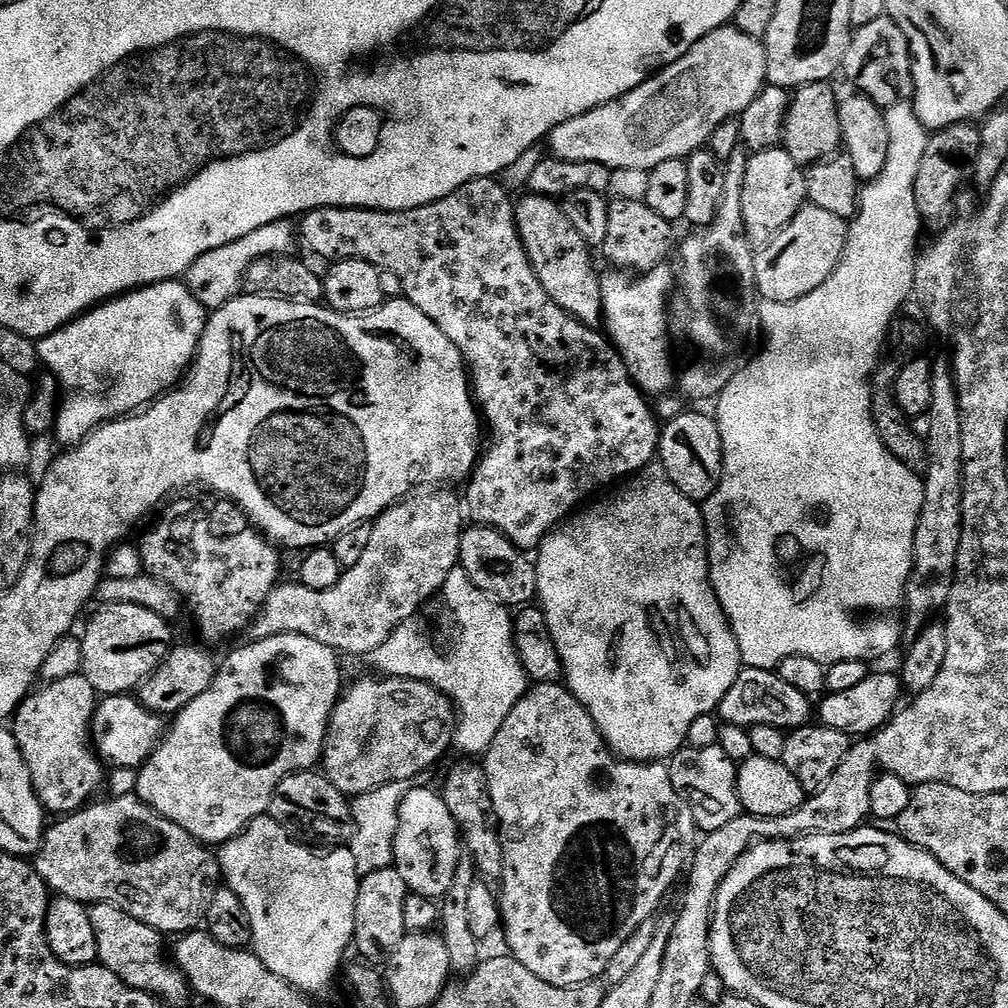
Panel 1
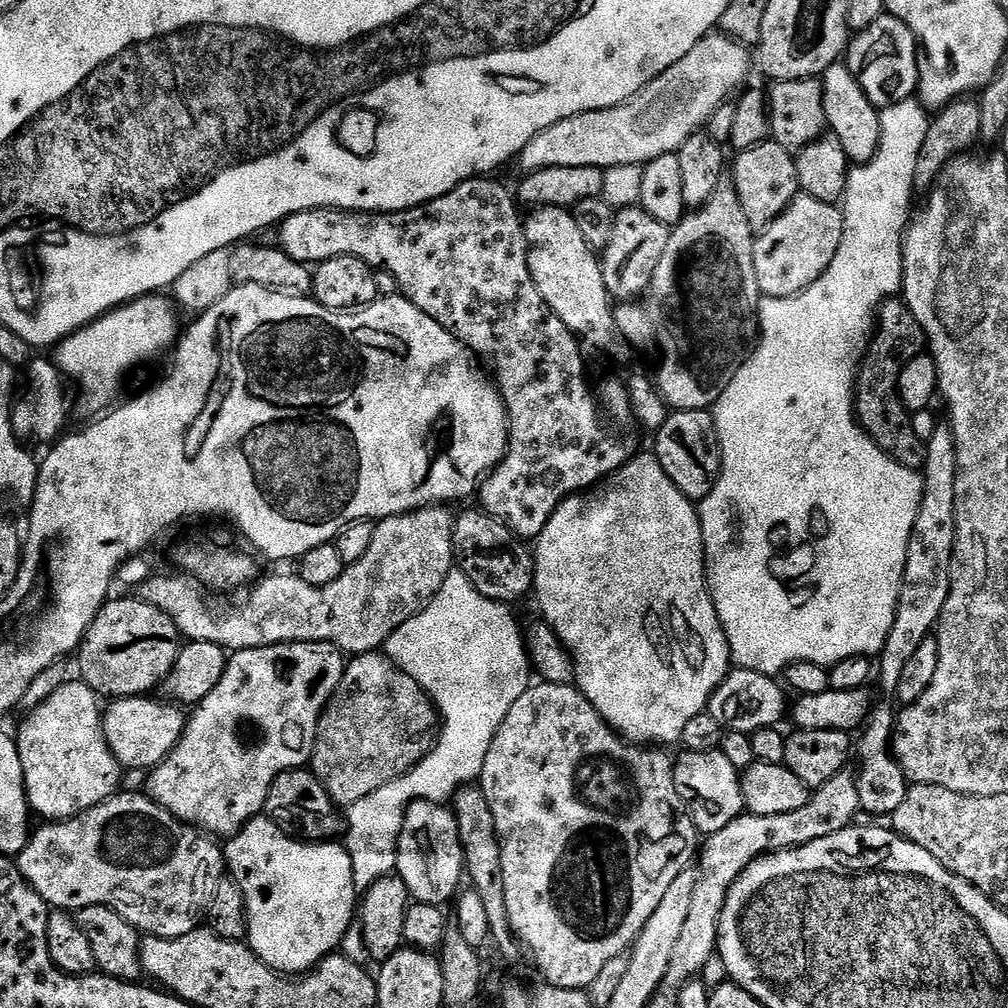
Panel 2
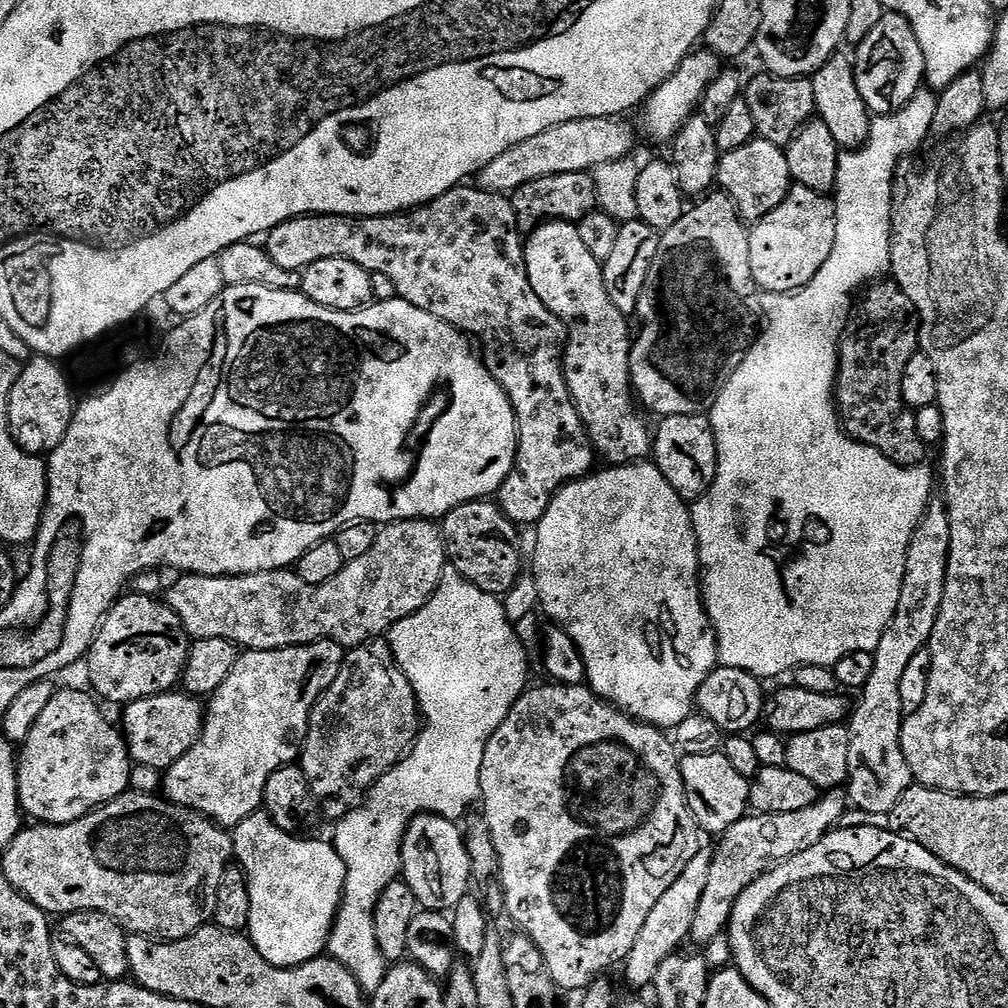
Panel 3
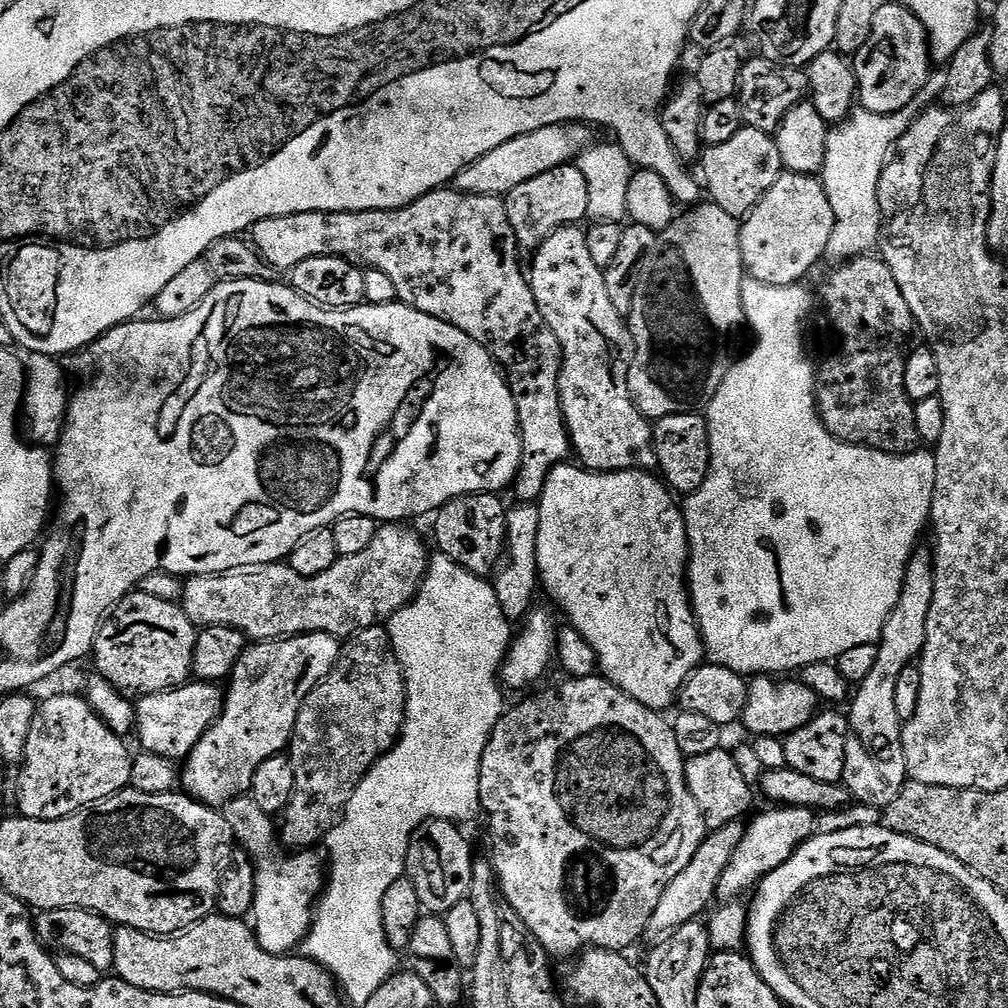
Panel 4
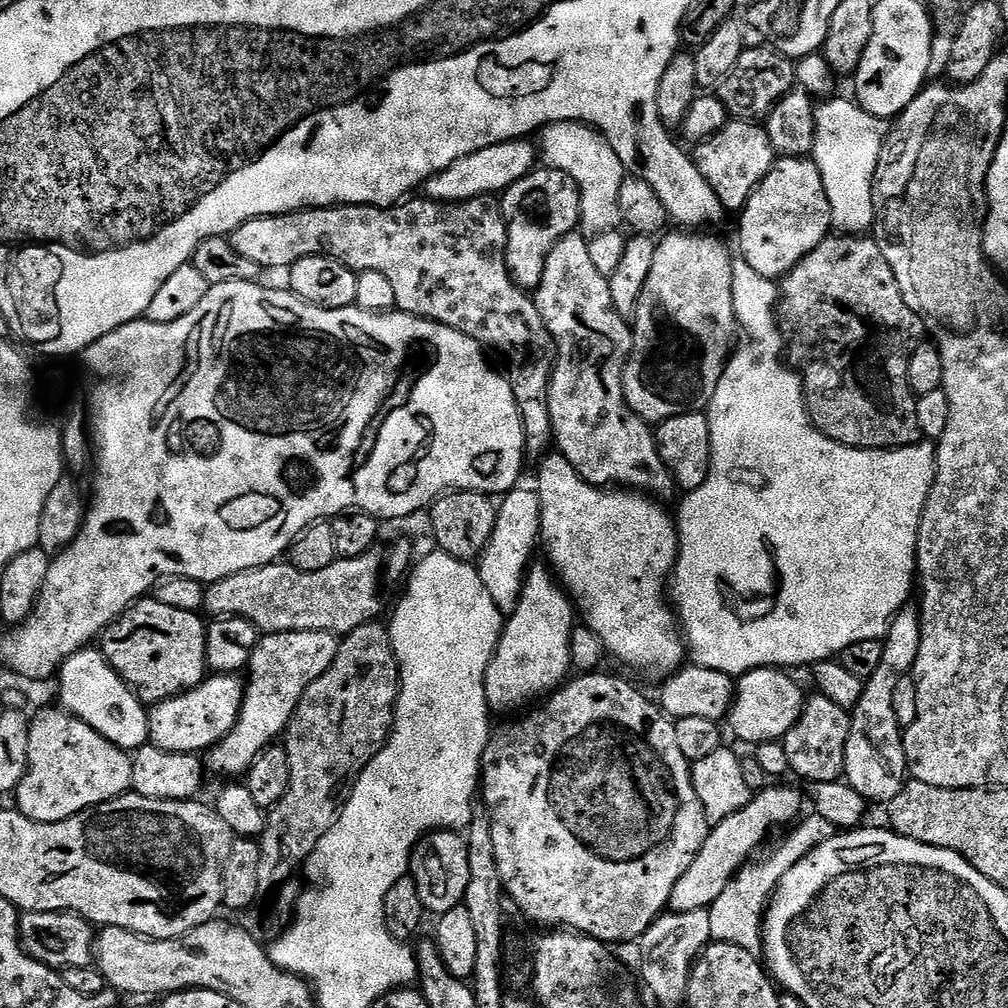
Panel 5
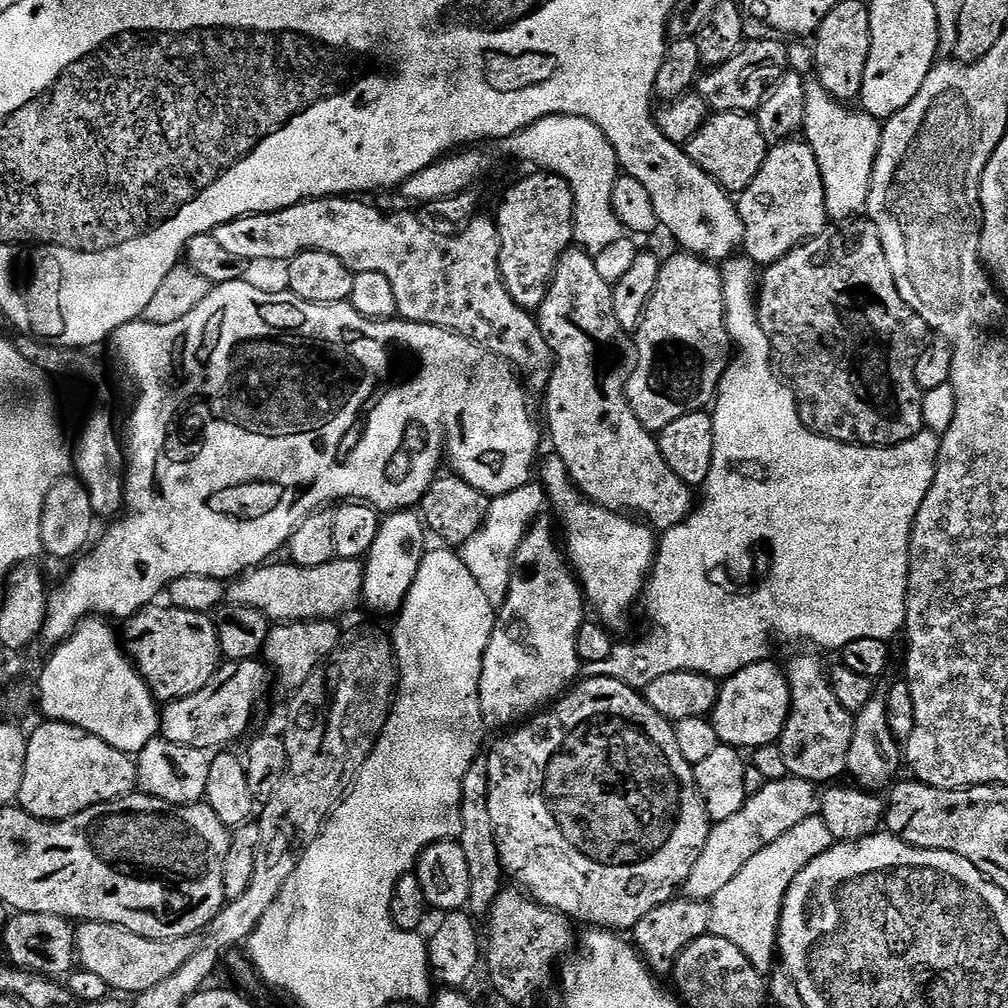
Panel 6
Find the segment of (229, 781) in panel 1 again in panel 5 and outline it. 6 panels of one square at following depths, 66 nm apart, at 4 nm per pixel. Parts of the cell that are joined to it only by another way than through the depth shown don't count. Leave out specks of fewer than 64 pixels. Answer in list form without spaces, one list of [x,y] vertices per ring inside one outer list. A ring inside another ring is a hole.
[[[270,632],[261,635],[246,669],[244,701],[238,722],[207,753],[206,764],[220,776],[240,778],[265,748],[287,733],[288,723],[306,691],[334,662],[340,640],[330,632]]]

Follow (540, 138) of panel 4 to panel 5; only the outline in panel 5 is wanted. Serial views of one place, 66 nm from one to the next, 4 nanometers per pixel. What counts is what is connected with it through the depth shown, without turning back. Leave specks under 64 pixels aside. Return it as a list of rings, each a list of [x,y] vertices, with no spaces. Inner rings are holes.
[[[531,139],[507,140],[501,144],[486,146],[486,150],[478,150],[446,166],[446,170],[434,174],[422,185],[422,192],[427,199],[438,204],[461,204],[464,200],[473,200],[479,196],[491,197],[514,186],[514,182],[521,180],[526,173],[537,167],[537,164],[538,148]]]

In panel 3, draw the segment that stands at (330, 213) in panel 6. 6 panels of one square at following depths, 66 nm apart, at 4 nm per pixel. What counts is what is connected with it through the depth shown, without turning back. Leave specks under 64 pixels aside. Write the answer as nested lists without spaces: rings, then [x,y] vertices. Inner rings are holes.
[[[478,186],[468,187],[452,188],[446,194],[434,198],[428,204],[421,204],[420,207],[406,212],[398,212],[394,216],[359,217],[325,216],[323,214],[296,216],[293,220],[282,222],[278,227],[267,233],[266,241],[268,240],[268,244],[266,243],[266,251],[270,254],[270,258],[274,258],[274,262],[278,262],[278,266],[282,266],[282,270],[290,270],[291,272],[300,272],[322,258],[346,258],[347,260],[358,262],[358,266],[362,266],[367,272],[386,274],[390,278],[390,282],[394,282],[396,295],[399,299],[410,302],[410,306],[418,306],[418,310],[426,310],[426,314],[434,314],[434,318],[446,322],[452,328],[457,328],[458,331],[463,332],[465,336],[475,341],[484,364],[488,367],[494,379],[500,383],[502,390],[508,396],[510,403],[512,403],[512,408],[516,411],[516,461],[506,478],[506,482],[502,482],[502,486],[499,492],[496,493],[494,500],[495,503],[499,504],[500,511],[513,524],[517,526],[523,526],[523,524],[535,526],[540,523],[542,514],[546,514],[554,494],[560,487],[564,484],[570,484],[574,480],[580,480],[593,471],[592,456],[594,460],[594,449],[589,441],[587,432],[584,431],[584,424],[580,421],[576,403],[572,401],[568,383],[564,381],[564,366],[561,360],[562,332],[558,327],[558,321],[552,315],[552,311],[542,302],[542,298],[538,298],[538,294],[534,294],[534,286],[530,286],[530,278],[524,265],[524,240],[522,236],[519,236],[521,233],[518,231],[516,215],[512,209],[512,201],[507,195],[498,192],[487,192]]]

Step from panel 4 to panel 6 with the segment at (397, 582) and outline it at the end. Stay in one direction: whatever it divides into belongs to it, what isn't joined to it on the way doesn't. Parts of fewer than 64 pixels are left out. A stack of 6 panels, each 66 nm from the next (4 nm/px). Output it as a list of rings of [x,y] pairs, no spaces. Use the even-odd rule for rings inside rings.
[[[331,560],[326,566],[303,568],[291,562],[276,564],[268,562],[253,568],[233,579],[227,585],[226,596],[231,603],[245,604],[258,610],[270,622],[291,624],[293,620],[336,620],[343,612],[348,612],[356,603],[360,604],[363,590],[364,564],[359,560]]]

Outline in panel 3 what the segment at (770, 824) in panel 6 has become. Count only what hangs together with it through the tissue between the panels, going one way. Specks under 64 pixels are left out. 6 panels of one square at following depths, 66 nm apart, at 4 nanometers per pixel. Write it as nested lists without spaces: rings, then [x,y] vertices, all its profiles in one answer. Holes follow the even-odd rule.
[[[702,850],[686,862],[682,874],[674,878],[670,890],[658,898],[654,910],[646,917],[646,923],[638,934],[638,939],[634,941],[634,946],[630,950],[627,960],[622,965],[624,976],[636,988],[648,988],[652,980],[658,974],[658,966],[668,956],[677,955],[679,946],[683,940],[687,941],[692,934],[694,926],[694,913],[698,910],[698,901],[702,898],[702,890],[706,888],[706,874],[710,874],[710,862],[712,861],[712,852]]]

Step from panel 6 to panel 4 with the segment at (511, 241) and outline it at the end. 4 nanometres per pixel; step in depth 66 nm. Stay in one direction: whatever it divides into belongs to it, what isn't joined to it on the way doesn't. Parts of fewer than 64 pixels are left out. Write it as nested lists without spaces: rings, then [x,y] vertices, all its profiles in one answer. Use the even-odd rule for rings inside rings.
[[[570,163],[554,170],[546,170],[546,174],[538,174],[538,178],[522,182],[522,186],[514,186],[514,190],[508,192],[504,205],[510,218],[510,226],[516,235],[517,245],[521,249],[535,250],[559,228],[579,225],[580,219],[588,216],[589,202],[586,178],[582,178],[582,172],[575,163]]]

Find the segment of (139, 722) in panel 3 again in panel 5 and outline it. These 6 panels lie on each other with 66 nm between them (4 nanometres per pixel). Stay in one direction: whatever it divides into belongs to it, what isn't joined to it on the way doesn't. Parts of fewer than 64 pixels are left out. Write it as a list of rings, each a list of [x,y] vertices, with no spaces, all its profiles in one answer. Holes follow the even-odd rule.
[[[212,674],[203,680],[197,688],[191,688],[189,692],[184,692],[180,696],[151,705],[148,708],[150,743],[170,752],[207,753],[219,740],[226,738],[226,734],[230,734],[230,730],[238,722],[244,701],[244,686],[245,681],[239,675]]]

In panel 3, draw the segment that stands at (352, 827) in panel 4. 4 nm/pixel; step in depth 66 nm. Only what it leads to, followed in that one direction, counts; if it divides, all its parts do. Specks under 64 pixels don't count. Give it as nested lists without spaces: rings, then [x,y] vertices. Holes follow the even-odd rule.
[[[455,570],[445,571],[440,585],[436,587],[432,597],[427,600],[414,614],[410,614],[406,618],[402,618],[397,624],[392,625],[386,633],[386,639],[390,647],[392,647],[392,658],[396,661],[396,667],[401,668],[406,674],[406,678],[412,683],[412,689],[416,695],[416,701],[420,707],[422,717],[422,727],[420,735],[416,737],[416,743],[407,756],[402,757],[396,765],[377,782],[373,788],[365,796],[363,804],[359,808],[353,808],[343,820],[335,825],[336,837],[334,843],[338,854],[344,859],[346,866],[346,882],[344,883],[344,901],[340,903],[340,911],[336,914],[336,921],[332,927],[332,935],[328,937],[327,951],[332,959],[337,960],[346,966],[346,970],[350,972],[358,981],[361,989],[365,993],[371,994],[378,990],[378,986],[382,986],[382,978],[386,971],[386,961],[382,950],[378,950],[378,940],[374,938],[374,910],[378,898],[382,894],[382,890],[386,890],[386,886],[390,886],[390,882],[394,882],[401,875],[402,865],[400,862],[400,851],[404,845],[404,835],[410,826],[410,822],[415,816],[430,815],[430,816],[445,816],[447,820],[459,821],[461,818],[469,815],[468,807],[474,805],[480,799],[480,775],[482,774],[482,758],[486,754],[486,746],[490,742],[490,738],[494,734],[494,730],[498,730],[498,726],[502,726],[502,722],[506,718],[506,714],[510,714],[510,710],[514,706],[514,702],[518,697],[524,695],[529,687],[528,681],[528,656],[524,653],[524,644],[516,637],[517,630],[514,624],[508,620],[506,610],[504,609],[504,601],[501,597],[494,594],[486,594],[486,590],[478,590],[478,586],[474,586],[466,578],[462,578]]]

